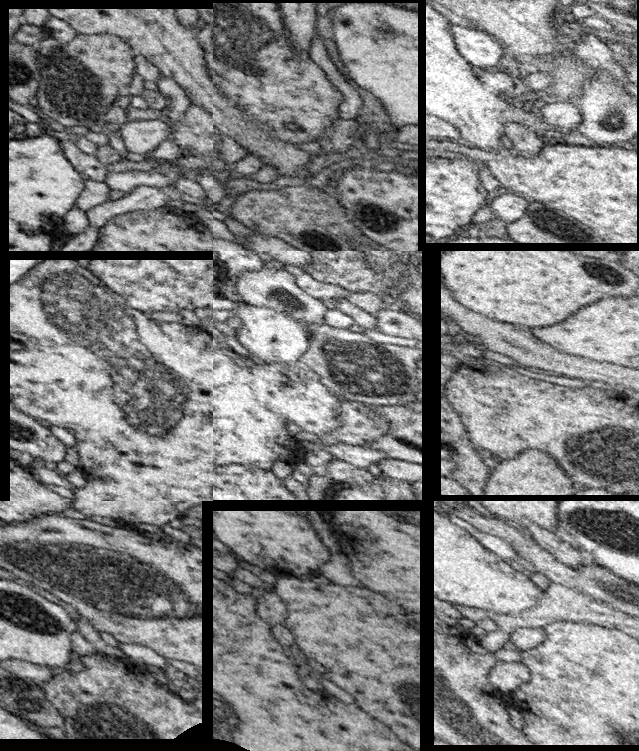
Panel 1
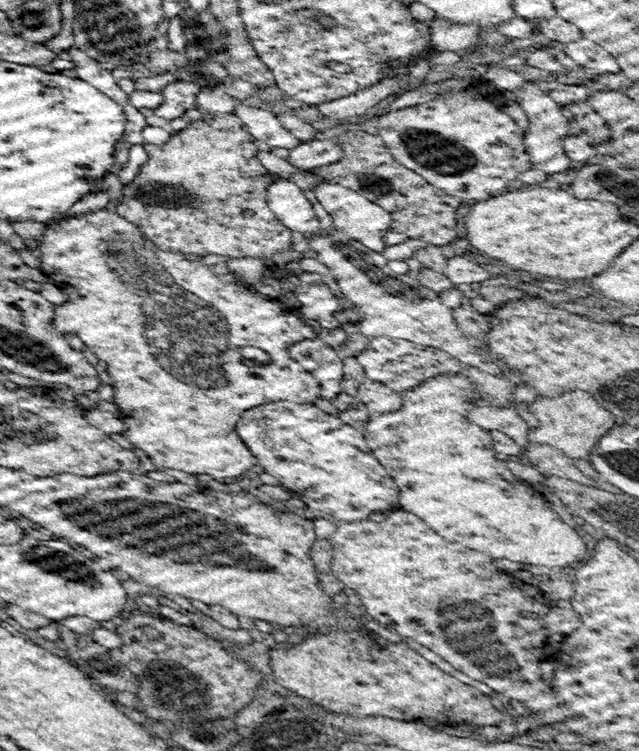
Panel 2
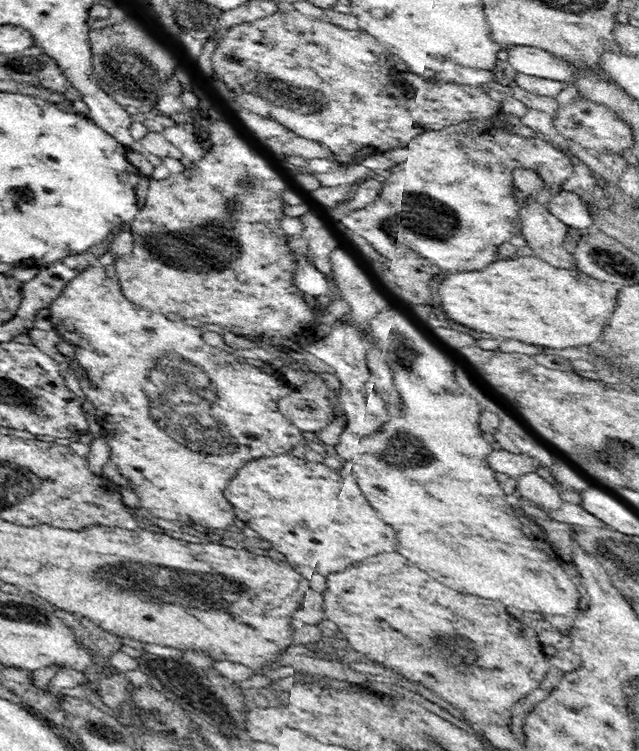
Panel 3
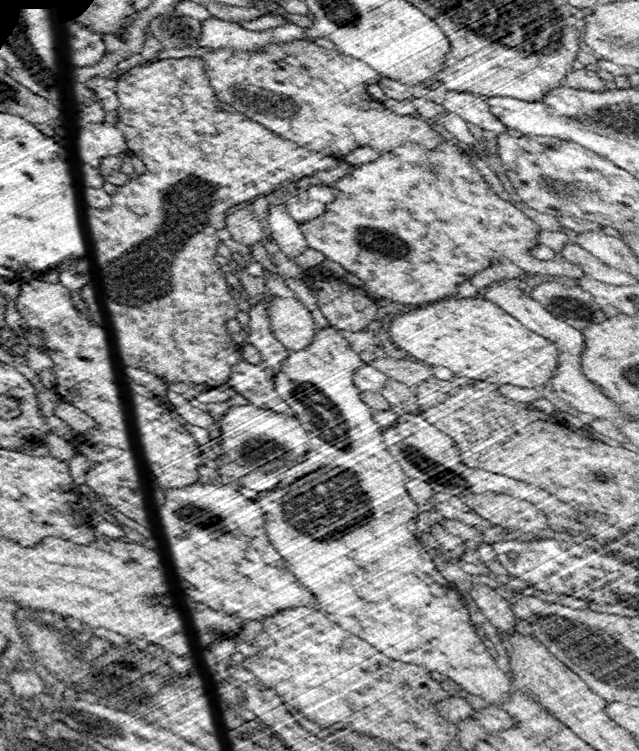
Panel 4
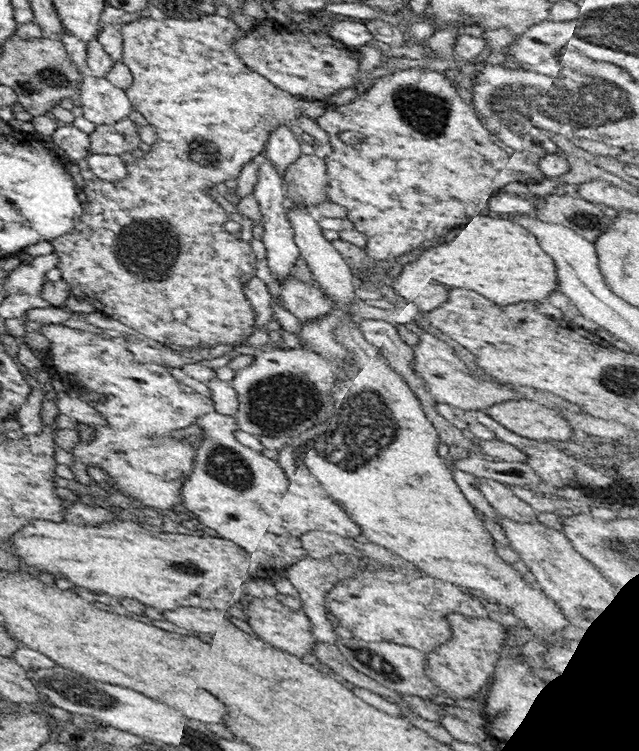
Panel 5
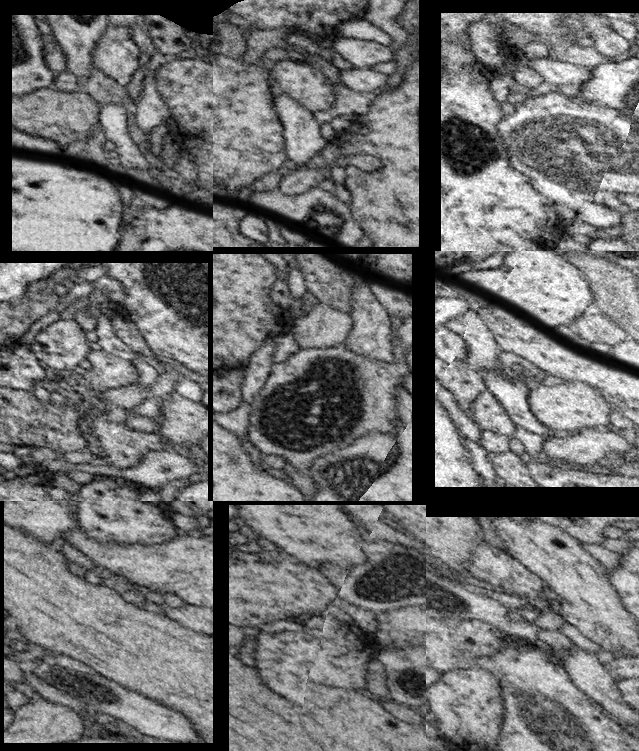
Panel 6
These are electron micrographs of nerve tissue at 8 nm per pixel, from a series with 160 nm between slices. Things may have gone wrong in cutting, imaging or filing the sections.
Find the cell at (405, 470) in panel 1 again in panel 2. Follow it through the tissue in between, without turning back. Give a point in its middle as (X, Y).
(504, 419)

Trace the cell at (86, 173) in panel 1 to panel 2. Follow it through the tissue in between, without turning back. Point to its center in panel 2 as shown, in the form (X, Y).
(86, 70)

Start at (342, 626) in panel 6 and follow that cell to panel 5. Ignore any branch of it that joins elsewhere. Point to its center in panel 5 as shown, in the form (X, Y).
(288, 630)

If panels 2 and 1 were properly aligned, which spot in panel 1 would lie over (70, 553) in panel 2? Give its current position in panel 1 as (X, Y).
(3, 592)

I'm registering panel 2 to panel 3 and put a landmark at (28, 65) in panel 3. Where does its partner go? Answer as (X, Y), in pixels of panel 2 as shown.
(6, 25)

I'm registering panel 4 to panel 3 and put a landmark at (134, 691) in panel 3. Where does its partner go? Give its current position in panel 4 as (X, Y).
(92, 702)

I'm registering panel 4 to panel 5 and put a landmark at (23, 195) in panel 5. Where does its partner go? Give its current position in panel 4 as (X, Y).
(49, 216)

